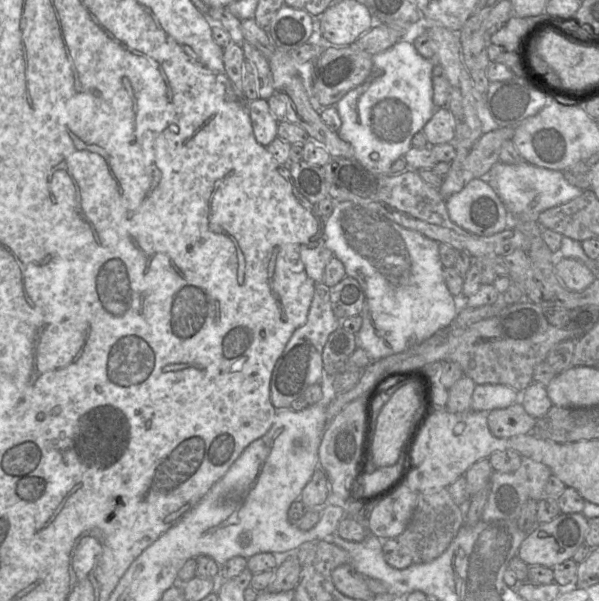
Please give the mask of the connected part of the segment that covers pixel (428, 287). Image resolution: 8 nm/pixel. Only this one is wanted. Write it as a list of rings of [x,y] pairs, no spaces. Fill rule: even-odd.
[[[336,201],[332,214],[325,220],[323,241],[343,263],[346,275],[355,278],[364,291],[365,300],[360,313],[362,326],[356,333],[356,344],[367,352],[371,360],[420,344],[449,327],[457,316],[453,295],[443,276],[439,242],[351,201]]]

